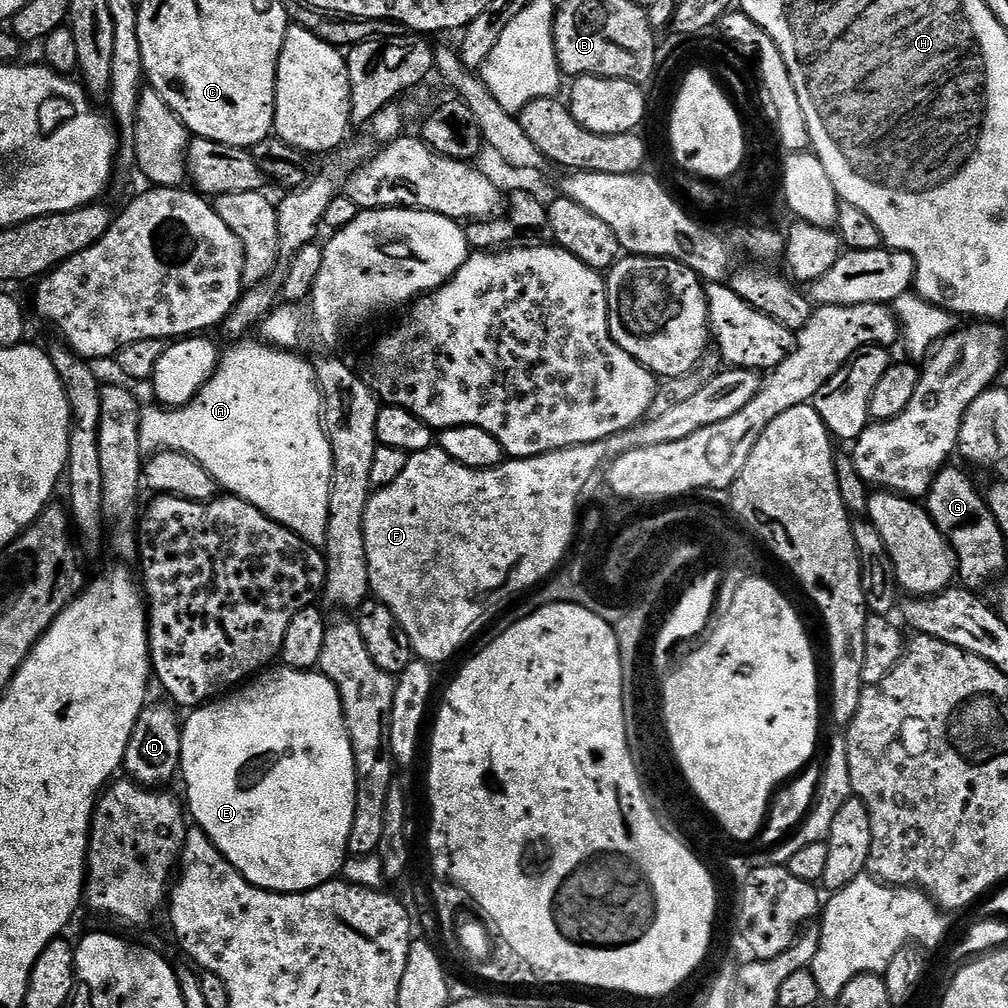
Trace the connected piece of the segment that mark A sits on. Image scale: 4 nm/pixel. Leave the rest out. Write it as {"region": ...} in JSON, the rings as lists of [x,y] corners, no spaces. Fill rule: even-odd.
{"region":[[[240,342],[236,349],[233,352],[224,352],[222,359],[216,369],[216,372],[210,377],[208,381],[202,387],[200,387],[200,392],[196,395],[195,398],[189,404],[183,404],[180,408],[169,408],[167,406],[155,406],[156,408],[148,408],[145,407],[143,409],[141,418],[140,418],[140,446],[141,449],[145,453],[148,454],[159,454],[165,450],[170,452],[181,452],[182,454],[186,454],[190,458],[194,458],[194,462],[198,462],[209,474],[216,479],[217,485],[225,493],[234,495],[238,497],[240,500],[245,500],[246,502],[250,502],[257,508],[258,510],[262,510],[262,514],[266,514],[272,519],[274,522],[278,522],[284,528],[289,528],[291,532],[294,534],[298,534],[300,537],[305,540],[308,544],[315,544],[317,546],[324,544],[324,539],[326,538],[326,526],[328,525],[328,515],[330,514],[330,490],[332,489],[332,447],[330,446],[330,442],[328,441],[328,430],[324,427],[324,418],[322,415],[322,397],[320,394],[320,385],[316,383],[316,369],[313,367],[311,363],[307,364],[306,361],[303,360],[302,357],[296,356],[295,351],[285,350],[282,348],[275,347],[267,342],[259,342],[260,344],[244,344],[248,342]]]}

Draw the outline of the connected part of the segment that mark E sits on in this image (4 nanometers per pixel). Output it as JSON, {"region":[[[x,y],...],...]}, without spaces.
{"region":[[[285,666],[275,668],[261,671],[259,675],[249,679],[243,686],[237,687],[231,694],[221,695],[187,713],[180,733],[182,754],[180,755],[179,775],[182,780],[184,776],[184,784],[188,787],[186,808],[191,819],[212,839],[220,853],[251,884],[265,888],[267,892],[309,892],[311,888],[317,888],[327,884],[329,880],[337,879],[341,875],[346,857],[349,855],[348,839],[354,822],[354,802],[356,801],[354,750],[350,746],[342,702],[334,682],[330,682],[330,678],[326,678],[319,670],[304,671]]]}

